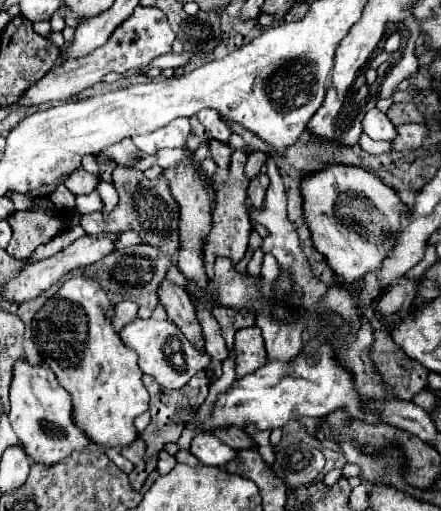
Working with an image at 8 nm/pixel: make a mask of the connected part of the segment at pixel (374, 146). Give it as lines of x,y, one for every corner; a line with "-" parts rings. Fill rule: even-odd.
362,133
359,139
362,149
370,154
378,155
384,152
392,151
392,144
389,141
374,141
365,133

